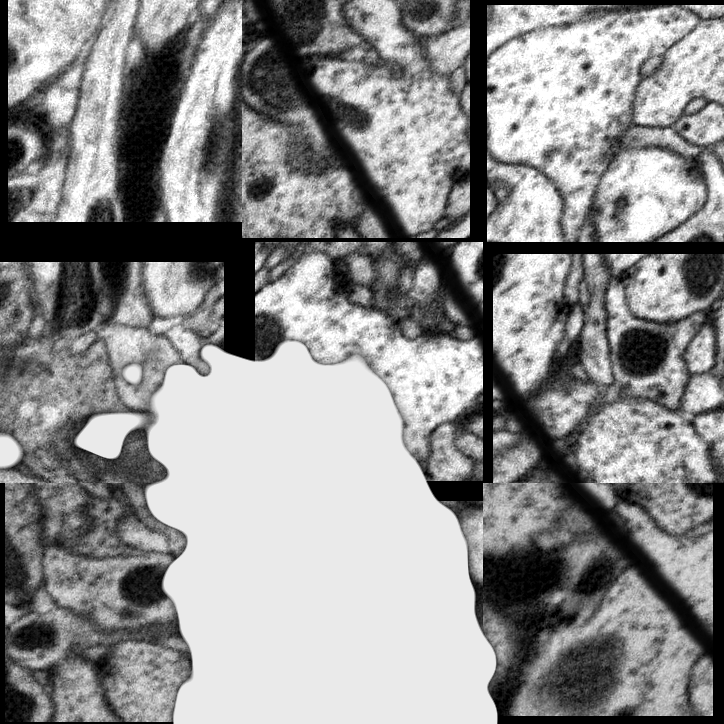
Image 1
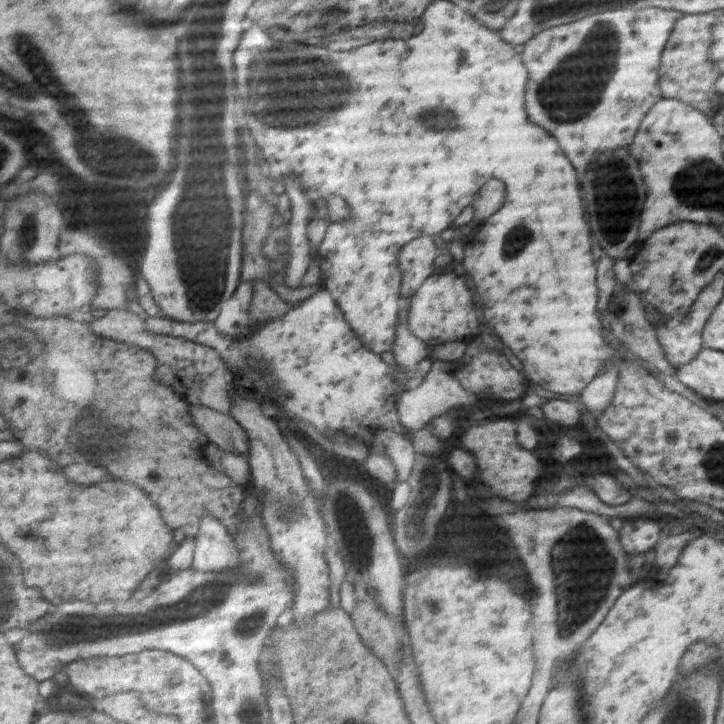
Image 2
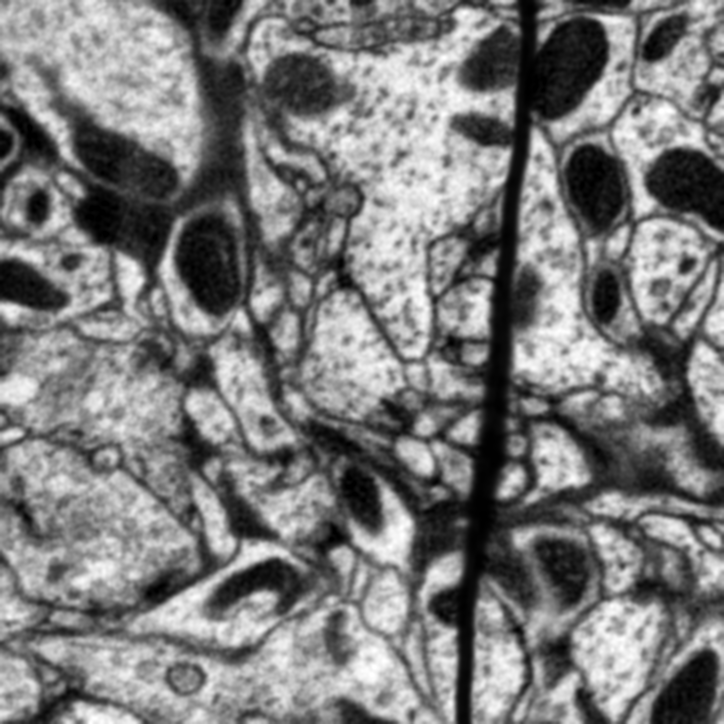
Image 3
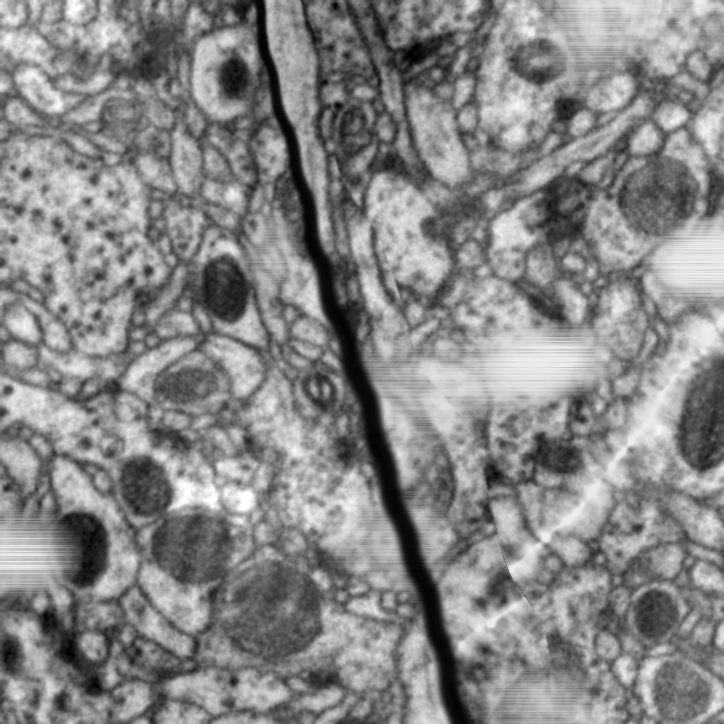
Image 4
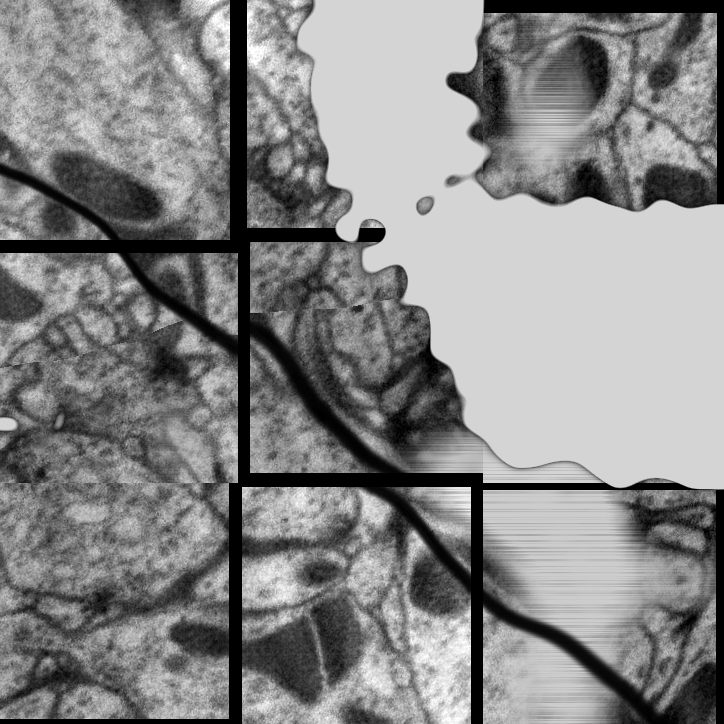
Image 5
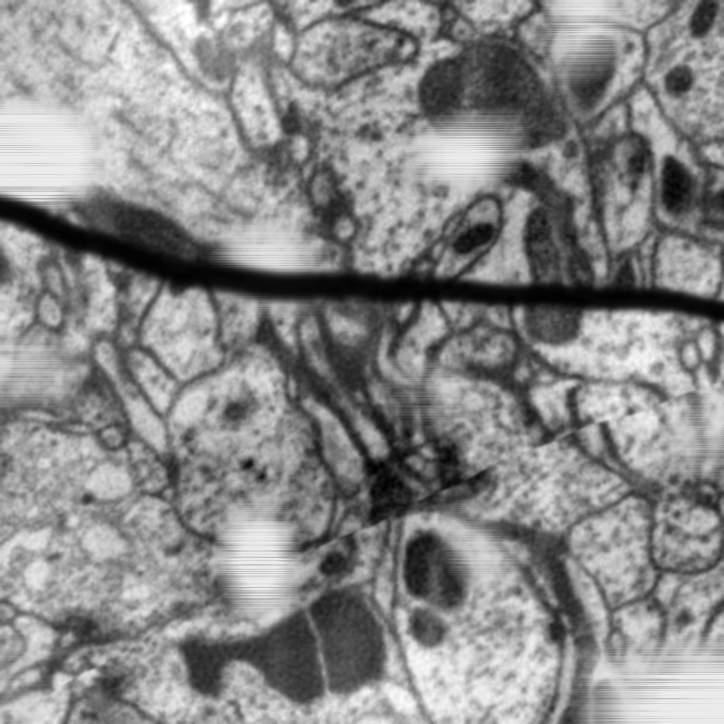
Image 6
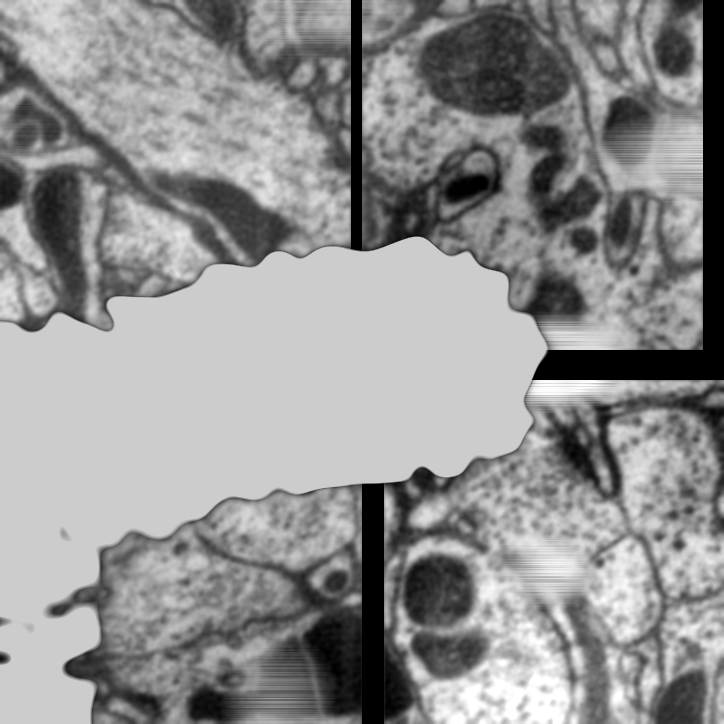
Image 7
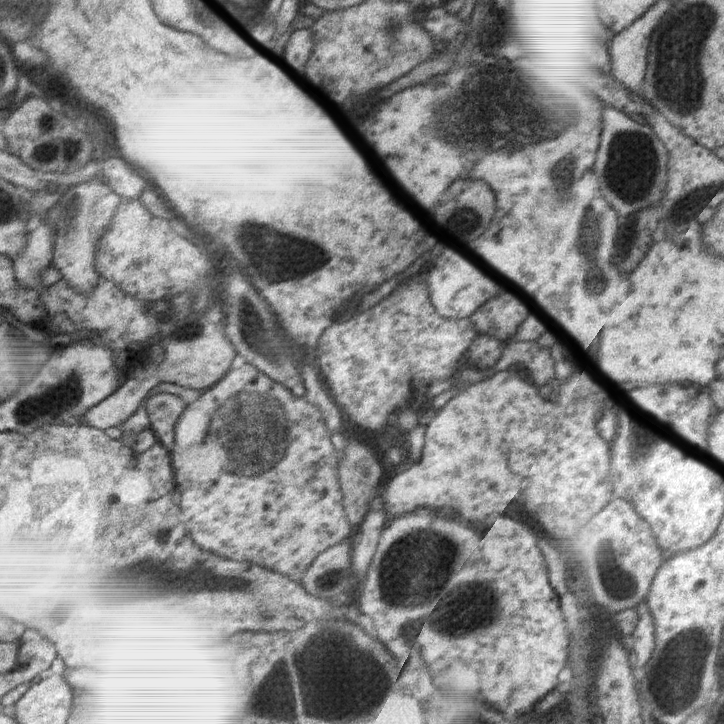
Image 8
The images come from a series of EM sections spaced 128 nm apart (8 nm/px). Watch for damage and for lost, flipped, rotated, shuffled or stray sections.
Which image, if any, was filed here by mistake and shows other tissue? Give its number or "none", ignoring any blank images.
4

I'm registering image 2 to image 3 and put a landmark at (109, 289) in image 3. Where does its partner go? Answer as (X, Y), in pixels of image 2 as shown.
(102, 288)

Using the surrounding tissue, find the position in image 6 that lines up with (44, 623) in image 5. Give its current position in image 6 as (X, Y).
(28, 636)

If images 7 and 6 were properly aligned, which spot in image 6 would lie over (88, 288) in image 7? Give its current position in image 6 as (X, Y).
(92, 288)

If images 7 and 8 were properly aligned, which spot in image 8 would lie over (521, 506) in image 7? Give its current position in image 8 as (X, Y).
(501, 489)

